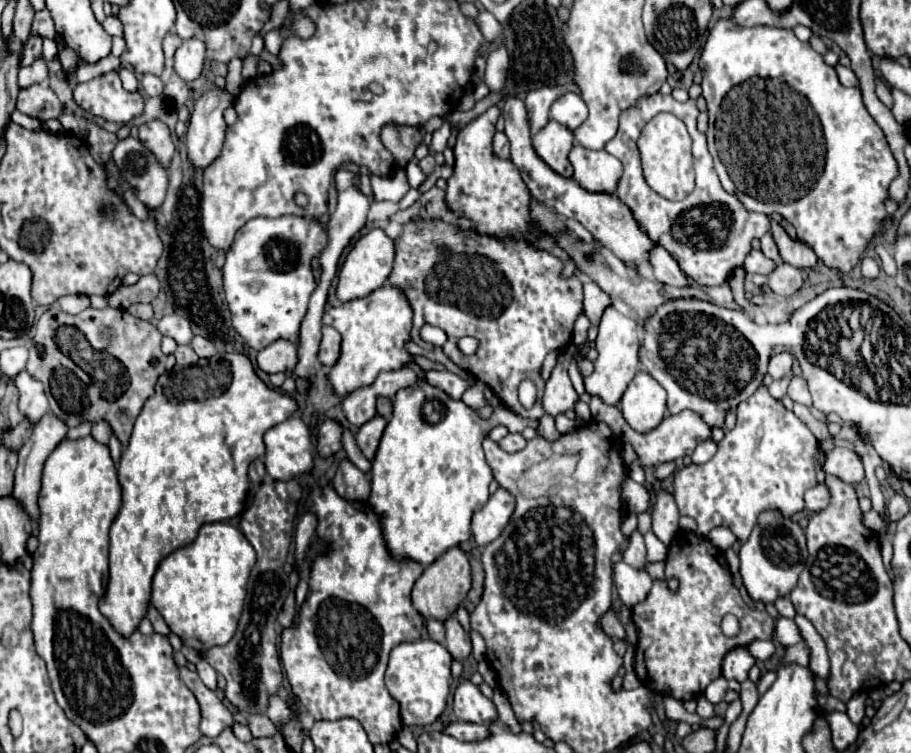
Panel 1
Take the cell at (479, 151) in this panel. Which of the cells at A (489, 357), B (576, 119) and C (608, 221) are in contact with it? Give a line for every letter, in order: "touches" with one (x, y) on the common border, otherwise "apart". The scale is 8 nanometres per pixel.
A: touches (545, 249)
B: apart
C: touches (521, 178)

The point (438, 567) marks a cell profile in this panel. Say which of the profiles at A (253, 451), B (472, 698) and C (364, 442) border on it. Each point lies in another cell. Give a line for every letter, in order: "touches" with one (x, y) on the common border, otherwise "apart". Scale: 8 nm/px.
A: apart
B: apart
C: apart

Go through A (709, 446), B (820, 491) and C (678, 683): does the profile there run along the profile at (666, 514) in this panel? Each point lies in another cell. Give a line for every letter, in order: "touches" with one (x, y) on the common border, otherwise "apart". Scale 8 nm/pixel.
A: apart
B: apart
C: touches (673, 536)

